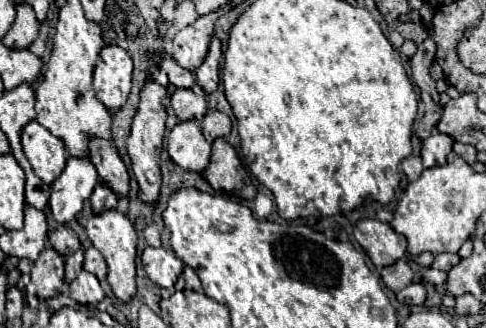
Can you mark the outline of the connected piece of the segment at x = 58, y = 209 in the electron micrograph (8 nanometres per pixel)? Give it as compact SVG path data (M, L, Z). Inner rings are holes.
M69 158L61 176L51 184L49 210L59 224L71 222L99 182L89 158Z

